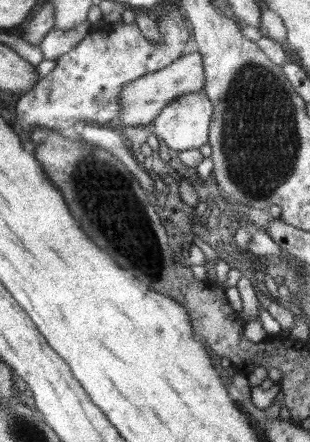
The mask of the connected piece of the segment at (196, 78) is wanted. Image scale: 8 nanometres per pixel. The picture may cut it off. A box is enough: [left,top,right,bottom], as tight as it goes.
[118,51,205,128]

